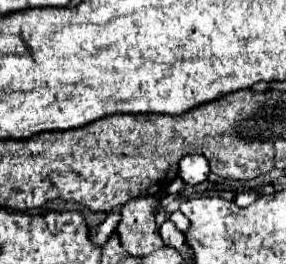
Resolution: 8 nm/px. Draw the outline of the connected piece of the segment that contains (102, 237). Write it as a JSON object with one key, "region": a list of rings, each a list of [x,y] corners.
{"region":[[[112,212],[100,226],[94,228],[94,242],[98,242],[98,246],[102,246],[108,240],[108,236],[116,230],[118,222],[120,222],[120,214]]]}

